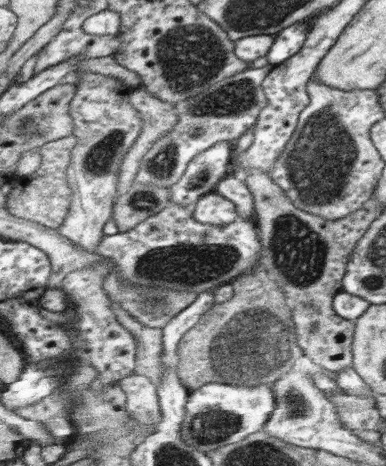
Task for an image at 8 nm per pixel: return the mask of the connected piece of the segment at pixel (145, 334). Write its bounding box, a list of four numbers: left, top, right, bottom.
[109,299,163,387]

